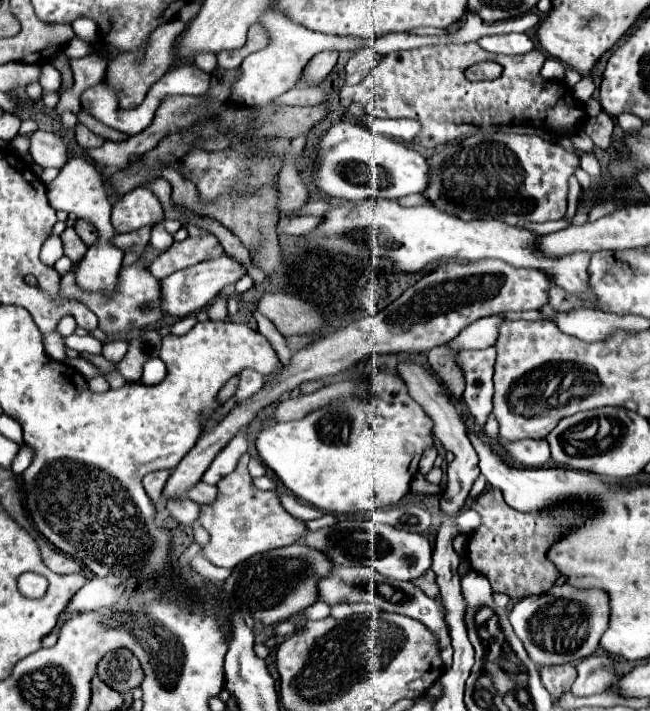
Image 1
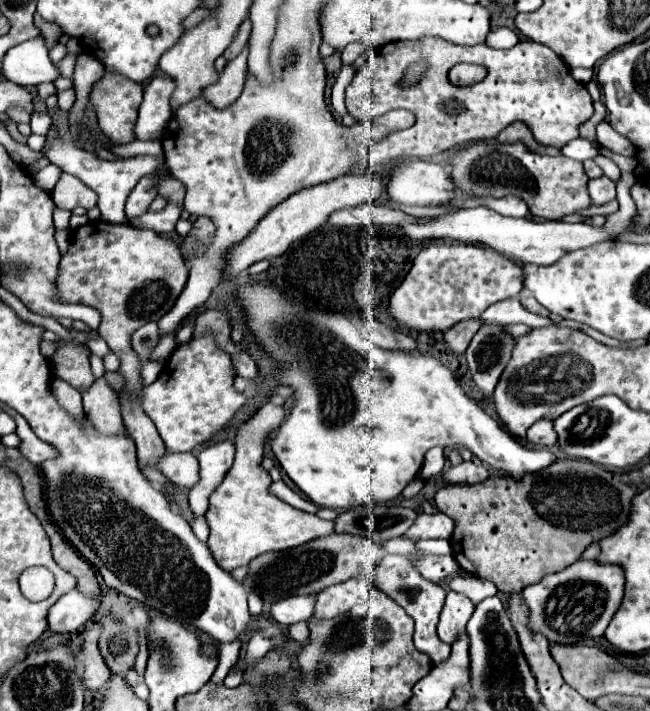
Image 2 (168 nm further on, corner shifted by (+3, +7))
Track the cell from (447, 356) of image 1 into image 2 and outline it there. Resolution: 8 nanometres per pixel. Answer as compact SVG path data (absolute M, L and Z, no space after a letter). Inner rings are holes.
M470 320L470 322L460 322L452 328L448 328L448 332L444 334L446 344L454 350L454 352L466 352L472 336L478 332L480 328L480 320Z

